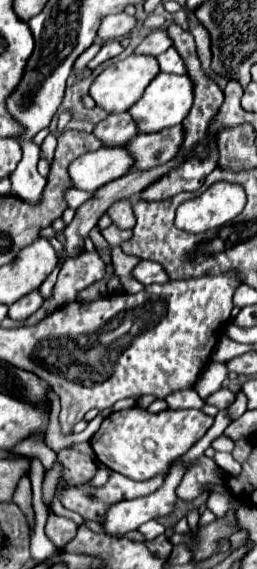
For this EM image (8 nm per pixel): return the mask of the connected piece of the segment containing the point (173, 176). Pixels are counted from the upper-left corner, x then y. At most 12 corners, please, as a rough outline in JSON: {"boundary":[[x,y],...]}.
{"boundary":[[216,141],[208,159],[184,161],[144,189],[140,199],[162,201],[200,189],[218,161]]}

